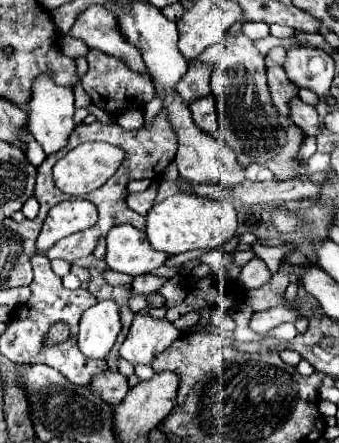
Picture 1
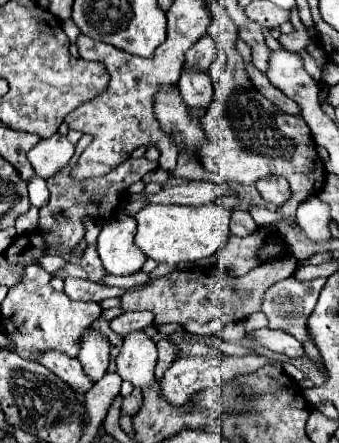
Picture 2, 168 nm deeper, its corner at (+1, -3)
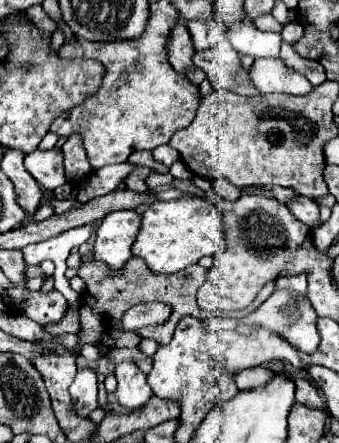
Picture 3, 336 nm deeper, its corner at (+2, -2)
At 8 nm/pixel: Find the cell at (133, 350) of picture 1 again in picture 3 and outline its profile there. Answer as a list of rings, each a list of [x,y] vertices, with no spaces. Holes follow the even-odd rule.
[[[131,359],[117,363],[115,377],[119,381],[115,395],[123,407],[139,409],[153,393],[153,391],[149,391],[147,375]]]

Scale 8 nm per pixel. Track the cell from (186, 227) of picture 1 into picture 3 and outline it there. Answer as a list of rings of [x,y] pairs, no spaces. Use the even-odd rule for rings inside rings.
[[[183,197],[177,201],[155,201],[141,217],[141,229],[133,243],[133,255],[145,259],[155,273],[177,273],[195,265],[205,255],[217,255],[225,249],[223,221],[219,209],[201,197]]]

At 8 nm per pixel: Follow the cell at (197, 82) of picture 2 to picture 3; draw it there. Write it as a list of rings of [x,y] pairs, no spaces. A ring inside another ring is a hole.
[[[179,25],[171,39],[169,39],[169,45],[167,45],[167,51],[169,51],[169,63],[173,65],[173,69],[185,77],[187,71],[195,69],[193,67],[193,43],[191,43],[191,37],[189,37],[189,31],[185,25]]]

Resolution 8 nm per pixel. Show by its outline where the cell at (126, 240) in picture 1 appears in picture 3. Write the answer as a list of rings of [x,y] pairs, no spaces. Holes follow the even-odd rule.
[[[113,211],[103,217],[93,253],[113,271],[121,271],[129,259],[133,259],[131,245],[141,227],[141,215],[137,211]]]

